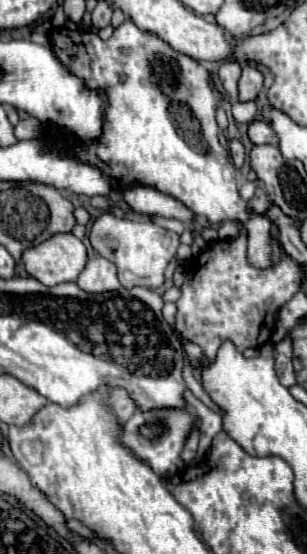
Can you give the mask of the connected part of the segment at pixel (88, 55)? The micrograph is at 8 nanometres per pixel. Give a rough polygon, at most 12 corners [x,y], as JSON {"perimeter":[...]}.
{"perimeter":[[130,18],[108,40],[54,28],[106,96],[102,136],[46,150],[240,220],[258,268],[284,254],[238,196],[198,60]]}

